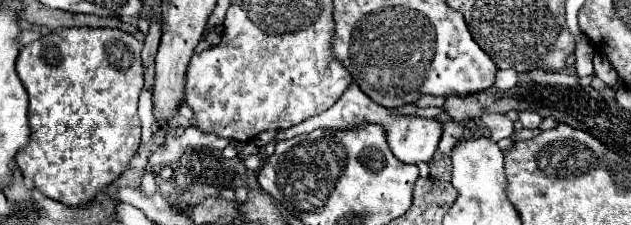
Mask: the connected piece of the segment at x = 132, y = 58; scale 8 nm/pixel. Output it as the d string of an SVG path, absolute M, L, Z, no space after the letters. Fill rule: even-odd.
M72 27L72 29L62 29L62 39L60 33L48 33L44 37L40 37L38 41L24 45L20 49L20 55L16 59L16 73L18 77L24 81L24 87L30 95L30 111L28 111L28 119L30 119L30 145L26 149L22 149L22 153L16 157L18 167L22 169L22 175L26 179L32 179L36 189L42 191L42 195L60 201L68 207L76 207L86 203L90 197L94 197L94 193L106 185L110 185L114 179L120 177L120 173L128 167L130 159L136 155L138 147L140 147L140 119L138 119L138 97L140 91L144 87L144 79L142 79L142 61L140 61L140 51L142 51L142 43L132 35L126 33L122 29L102 29L102 27Z

